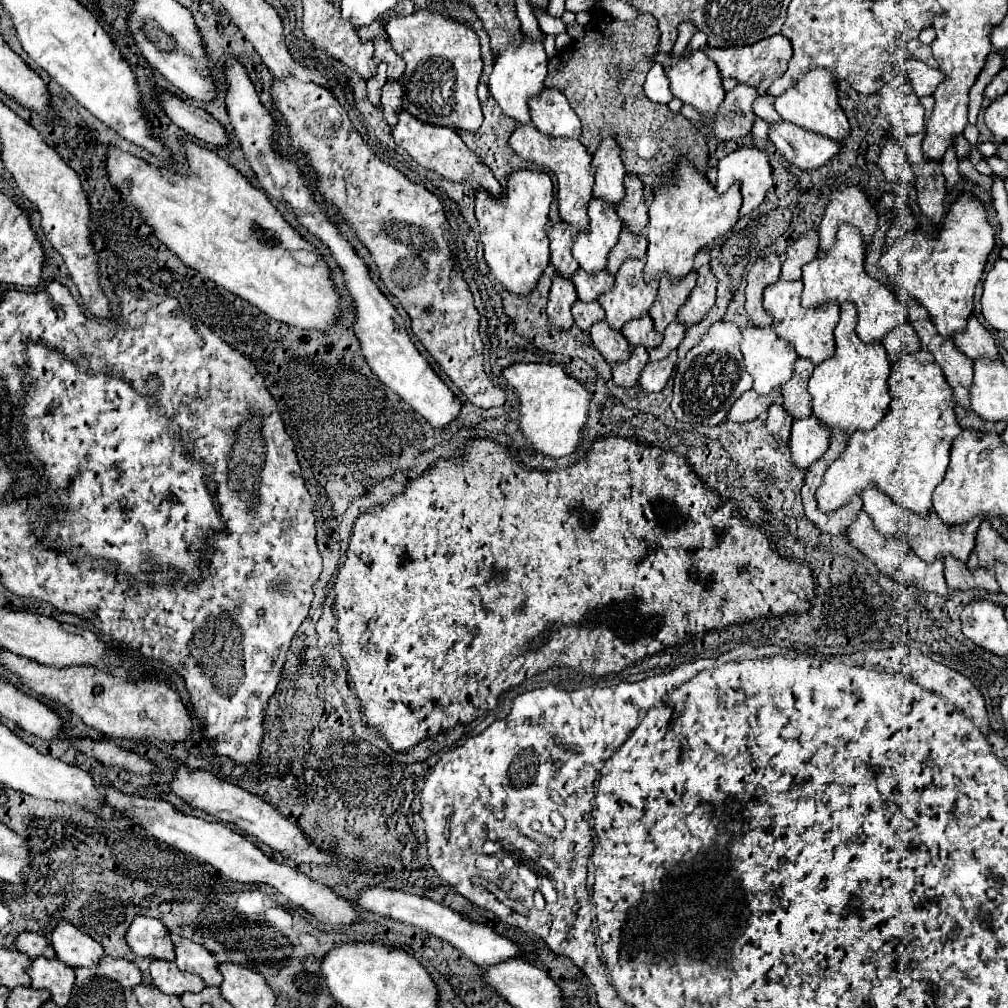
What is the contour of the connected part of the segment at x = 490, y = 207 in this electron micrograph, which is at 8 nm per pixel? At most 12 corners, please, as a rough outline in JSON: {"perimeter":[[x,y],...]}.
{"perimeter":[[518,170],[476,194],[492,276],[530,296],[550,264],[554,186]]}

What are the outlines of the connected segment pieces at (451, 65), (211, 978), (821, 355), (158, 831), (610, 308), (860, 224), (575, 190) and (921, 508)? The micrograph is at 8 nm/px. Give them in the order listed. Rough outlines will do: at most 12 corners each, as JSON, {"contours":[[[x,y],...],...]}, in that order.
{"contours":[[[418,10],[386,34],[406,62],[402,108],[476,132],[470,26]],[[174,942],[176,966],[220,986],[222,974],[204,946]],[[802,282],[764,290],[774,332],[814,366],[834,354],[838,306],[800,306]],[[104,786],[114,812],[230,880],[266,882],[326,924],[348,900],[220,822]],[[628,260],[598,298],[612,330],[650,314],[658,282],[644,260]],[[846,186],[830,196],[820,222],[820,252],[834,246],[842,224],[860,230],[870,248],[878,214]],[[518,126],[512,150],[556,176],[560,218],[588,226],[594,168],[578,140]],[[902,356],[890,412],[854,432],[816,492],[834,512],[874,486],[930,516],[954,392],[934,356]]]}

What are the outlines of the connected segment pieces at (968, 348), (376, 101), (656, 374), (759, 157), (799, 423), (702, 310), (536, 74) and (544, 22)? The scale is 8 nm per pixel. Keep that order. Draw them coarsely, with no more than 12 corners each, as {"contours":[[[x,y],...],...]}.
{"contours":[[[974,316],[954,334],[956,348],[970,360],[1000,358],[992,334]],[[378,64],[368,82],[368,102],[380,106],[380,92],[386,84],[386,64]],[[676,352],[660,362],[648,362],[638,386],[660,392],[676,366]],[[754,146],[718,162],[716,192],[740,184],[744,218],[772,184],[768,156]],[[810,416],[792,424],[788,448],[808,470],[830,446],[830,434]],[[710,266],[698,270],[694,294],[678,312],[690,328],[706,320],[716,300],[716,278]],[[542,42],[496,56],[488,88],[504,116],[532,122],[548,58]],[[533,5],[533,14],[545,35],[565,33],[566,25],[561,18],[540,12]]]}

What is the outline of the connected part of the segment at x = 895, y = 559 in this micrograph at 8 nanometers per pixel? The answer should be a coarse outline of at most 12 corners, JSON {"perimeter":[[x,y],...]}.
{"perimeter":[[864,510],[848,526],[852,548],[884,576],[898,572],[906,542],[880,536]]}

